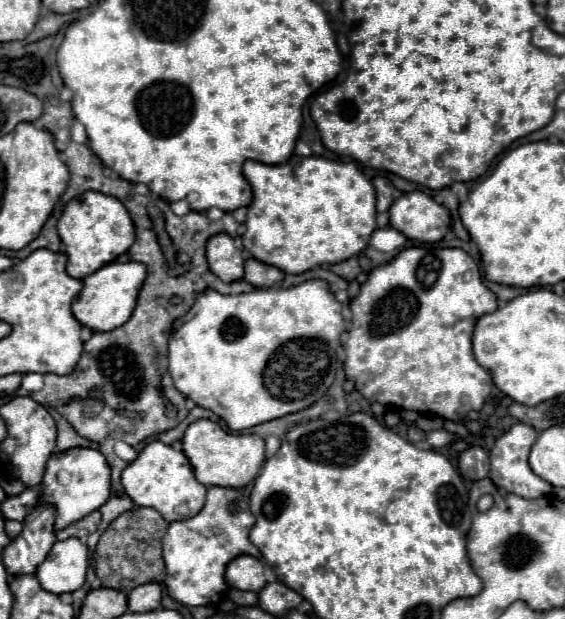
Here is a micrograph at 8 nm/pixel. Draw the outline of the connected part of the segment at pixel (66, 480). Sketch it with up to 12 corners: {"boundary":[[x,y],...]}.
{"boundary":[[97,449],[47,461],[39,501],[61,531],[107,503]]}

